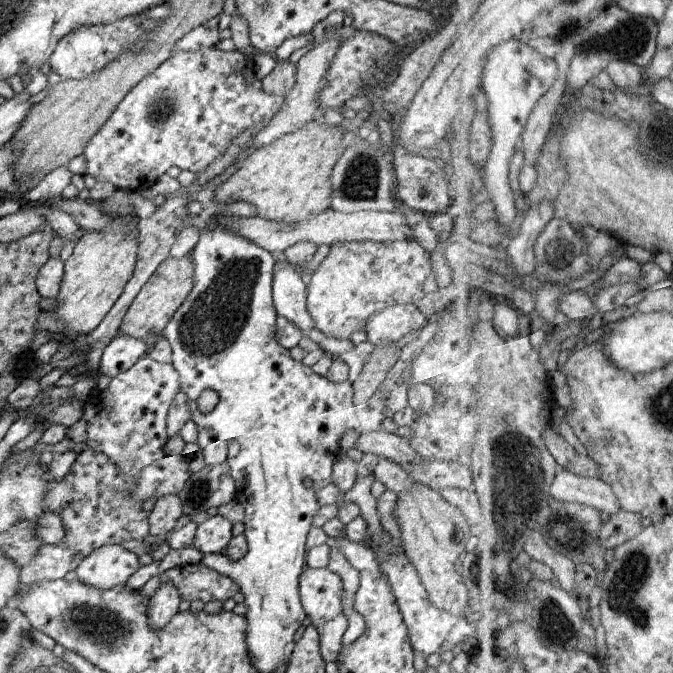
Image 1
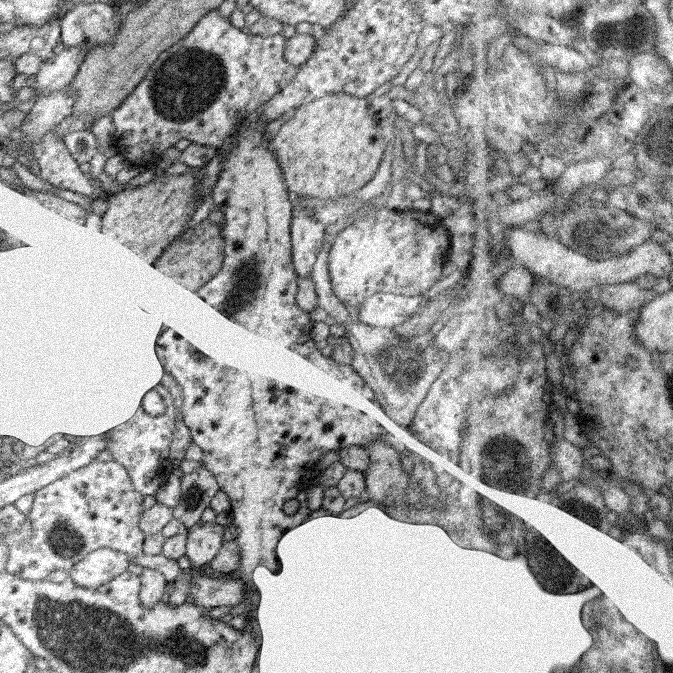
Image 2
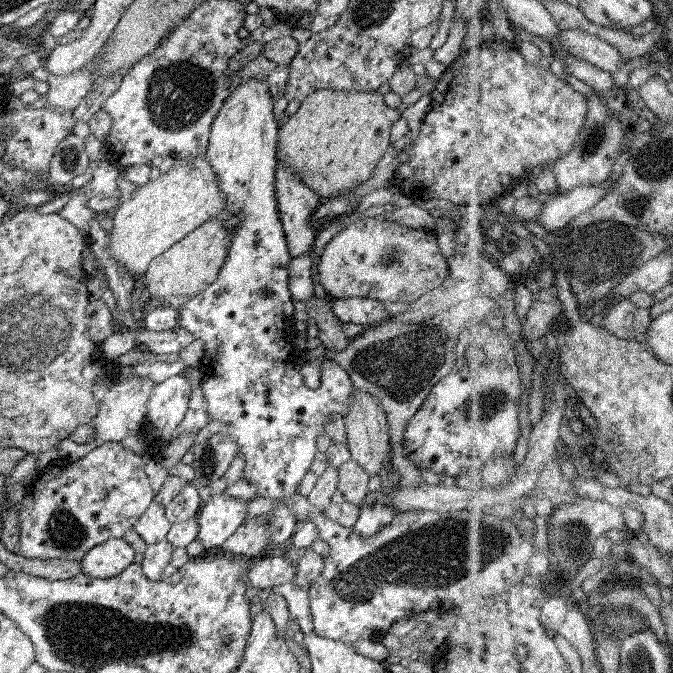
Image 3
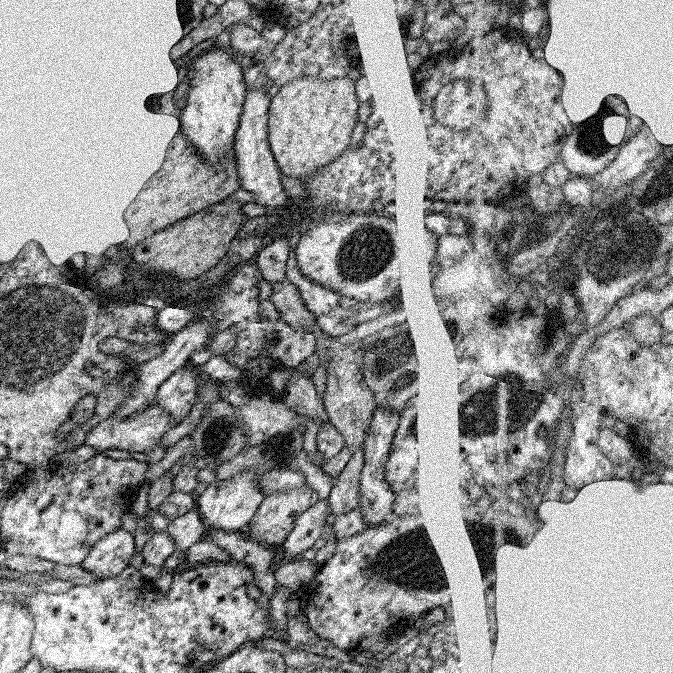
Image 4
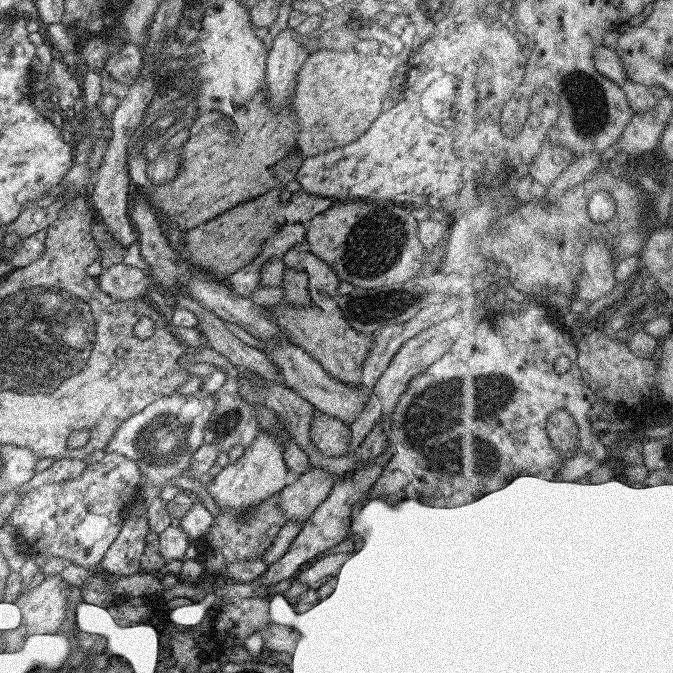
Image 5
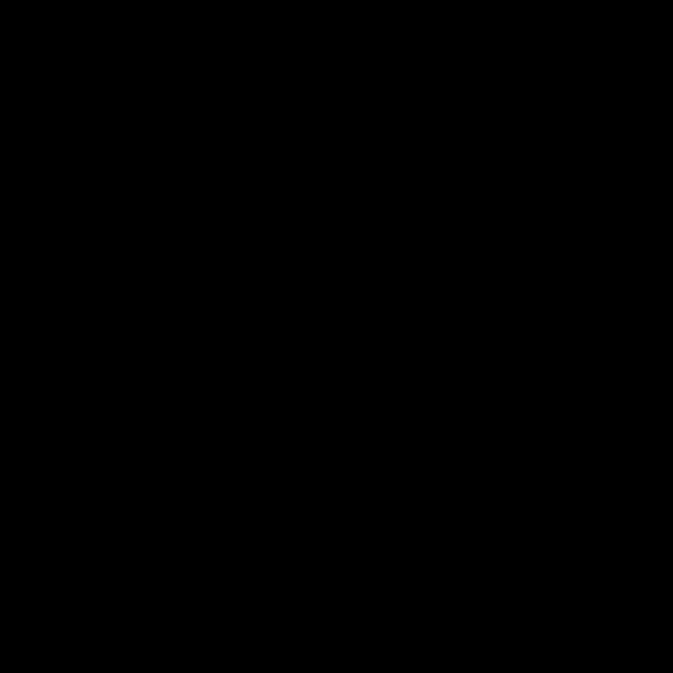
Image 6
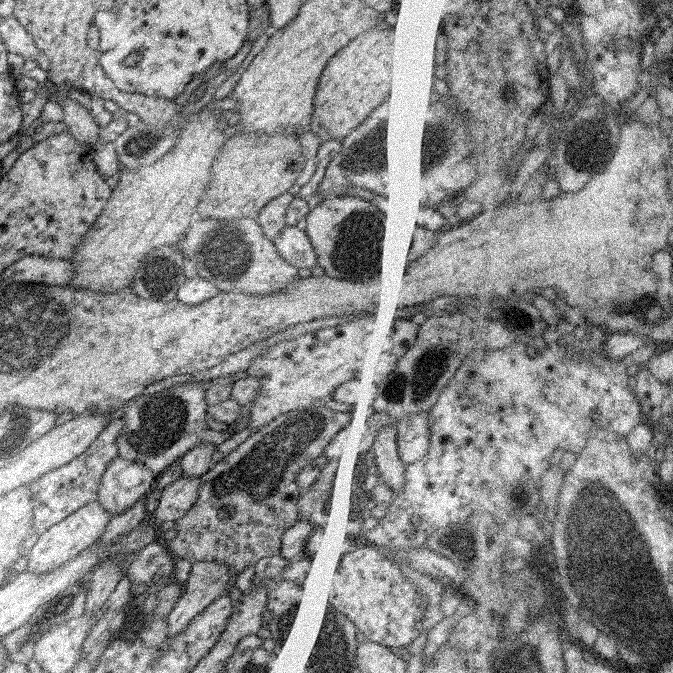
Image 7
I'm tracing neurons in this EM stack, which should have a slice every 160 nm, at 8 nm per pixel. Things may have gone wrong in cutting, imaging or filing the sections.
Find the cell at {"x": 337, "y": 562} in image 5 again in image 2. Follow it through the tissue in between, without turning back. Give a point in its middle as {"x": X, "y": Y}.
{"x": 208, "y": 592}

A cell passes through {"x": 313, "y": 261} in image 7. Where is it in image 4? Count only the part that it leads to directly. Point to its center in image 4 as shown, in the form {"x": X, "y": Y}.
{"x": 319, "y": 299}

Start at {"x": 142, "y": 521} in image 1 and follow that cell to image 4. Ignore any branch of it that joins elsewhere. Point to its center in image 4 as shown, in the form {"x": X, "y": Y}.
{"x": 55, "y": 514}

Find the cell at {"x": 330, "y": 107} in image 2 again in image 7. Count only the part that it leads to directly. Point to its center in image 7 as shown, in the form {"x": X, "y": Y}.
{"x": 363, "y": 76}

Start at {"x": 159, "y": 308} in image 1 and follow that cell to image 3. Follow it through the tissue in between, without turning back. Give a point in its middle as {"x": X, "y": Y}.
{"x": 187, "y": 270}

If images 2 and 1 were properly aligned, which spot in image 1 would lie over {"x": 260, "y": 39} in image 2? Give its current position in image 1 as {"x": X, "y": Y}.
{"x": 239, "y": 58}

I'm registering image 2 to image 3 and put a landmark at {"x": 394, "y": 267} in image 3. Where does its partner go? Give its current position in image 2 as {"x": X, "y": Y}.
{"x": 398, "y": 260}

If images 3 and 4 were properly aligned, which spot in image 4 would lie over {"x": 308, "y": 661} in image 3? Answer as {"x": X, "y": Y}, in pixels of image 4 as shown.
{"x": 304, "y": 666}

